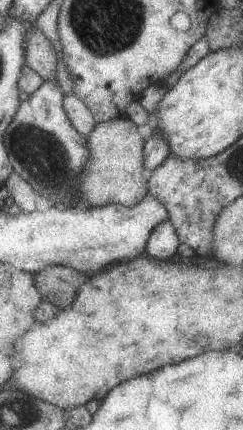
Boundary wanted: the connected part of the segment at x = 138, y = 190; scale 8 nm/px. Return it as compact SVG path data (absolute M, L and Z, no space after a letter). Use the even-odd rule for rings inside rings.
M125 116L111 122L98 123L98 127L88 136L93 158L89 160L89 166L85 166L85 170L81 172L79 196L91 202L93 207L122 204L131 208L149 194L144 158L146 139L137 127Z

